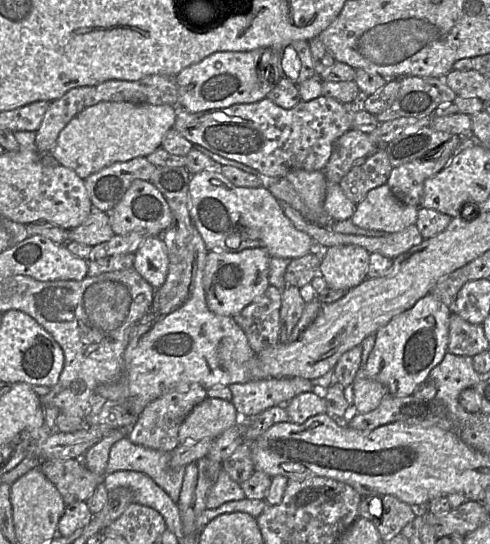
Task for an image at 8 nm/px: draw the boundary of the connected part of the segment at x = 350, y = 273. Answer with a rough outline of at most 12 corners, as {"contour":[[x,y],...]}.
{"contour":[[356,245],[321,250],[319,274],[329,289],[367,278],[370,253]]}

